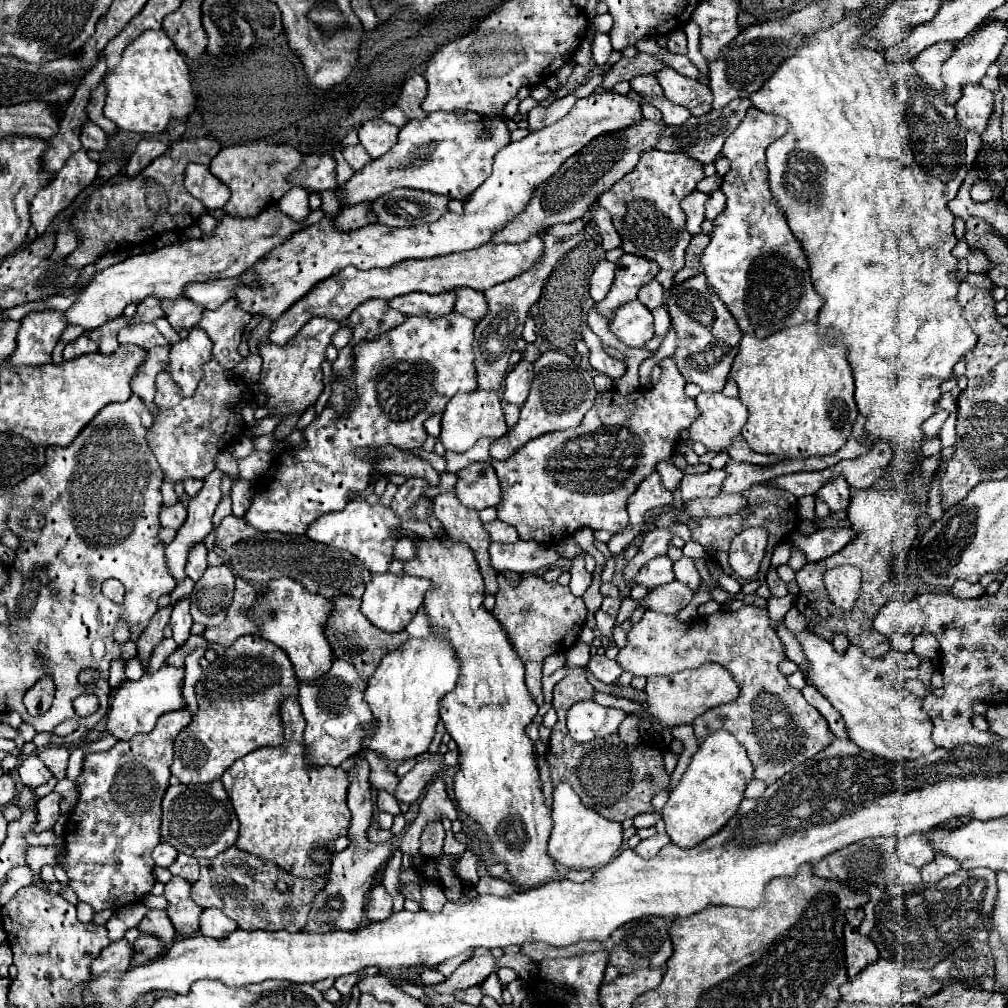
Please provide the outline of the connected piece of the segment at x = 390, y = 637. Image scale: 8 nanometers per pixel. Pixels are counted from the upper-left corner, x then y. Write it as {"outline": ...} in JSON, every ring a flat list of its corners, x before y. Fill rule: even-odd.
{"outline":[[341,596,341,598,333,598,333,612,327,620,325,626,325,636,327,642,331,644,331,650,335,654,335,658,347,660,349,664,353,664,361,676,361,680,369,680,371,674,375,672,375,668,379,666,381,658,387,652,397,650,401,644,405,644,409,640,409,634,403,630,399,634,385,634,381,630,377,630,375,626,371,626,371,622,361,614,359,610,361,600,351,598,351,596]]}

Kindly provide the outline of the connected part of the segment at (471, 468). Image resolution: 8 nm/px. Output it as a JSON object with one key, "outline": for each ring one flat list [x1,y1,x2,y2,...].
{"outline":[[475,462,457,472,455,496,459,502,473,510,497,506,501,500,501,488,491,462]]}

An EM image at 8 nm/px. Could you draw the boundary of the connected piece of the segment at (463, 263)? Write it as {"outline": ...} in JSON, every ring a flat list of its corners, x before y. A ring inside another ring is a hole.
{"outline":[[531,236,529,240,521,244,483,244,473,250,465,252,453,252,449,256,437,256,429,260,401,260,389,268,373,268,373,270,357,270,353,266,343,268,339,274,319,282,311,292,307,292,299,302,295,302,285,314,273,322,269,332,269,342,285,346,287,340,299,332,301,326,305,326,313,316,325,316,333,318,337,322,345,320,353,308,363,304,369,298,381,298,391,300,401,294,409,292,427,292,427,294,439,294,445,290,455,290,461,286,469,286,475,290,487,290,495,284,501,284,503,280,511,280,519,276,521,272,529,270,533,262,541,256,543,242,539,236]]}

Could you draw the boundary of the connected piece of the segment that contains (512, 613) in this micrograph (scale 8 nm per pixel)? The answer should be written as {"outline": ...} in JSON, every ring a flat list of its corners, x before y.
{"outline":[[535,574,523,576,517,588,507,584,507,580,499,576,499,594,495,598,497,604,493,614,505,628,517,656,523,660,527,672,527,690,531,698,541,706,543,658,555,652,567,652,571,646,577,644,579,632,585,626,585,604,581,598,569,592,569,586,561,586,559,582,545,582,541,576]]}

